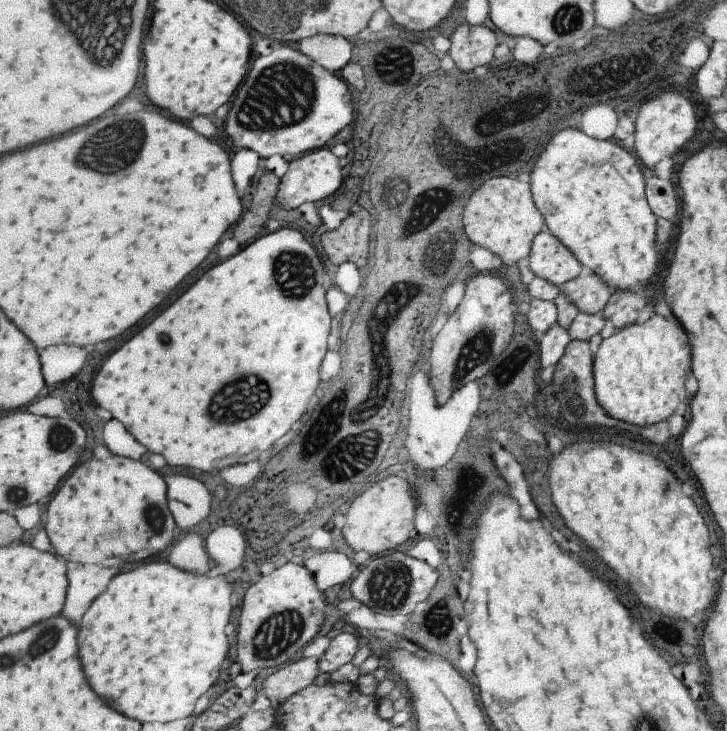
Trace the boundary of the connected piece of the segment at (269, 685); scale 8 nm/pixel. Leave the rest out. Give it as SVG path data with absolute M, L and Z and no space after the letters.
M302 656L269 676L261 692L267 695L271 706L277 711L282 702L315 682L319 676L319 662L320 659Z

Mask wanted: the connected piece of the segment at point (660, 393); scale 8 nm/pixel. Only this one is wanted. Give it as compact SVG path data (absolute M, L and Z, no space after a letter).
M655 316L643 324L634 324L617 331L611 338L600 343L594 358L596 395L605 412L614 419L635 426L650 427L657 422L669 420L679 404L687 398L687 374L691 366L691 346L685 330L661 316Z

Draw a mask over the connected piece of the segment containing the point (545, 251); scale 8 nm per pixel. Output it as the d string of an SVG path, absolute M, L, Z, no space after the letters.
M545 229L533 241L529 268L535 276L561 287L570 280L575 280L581 274L583 265L565 243L552 231Z

